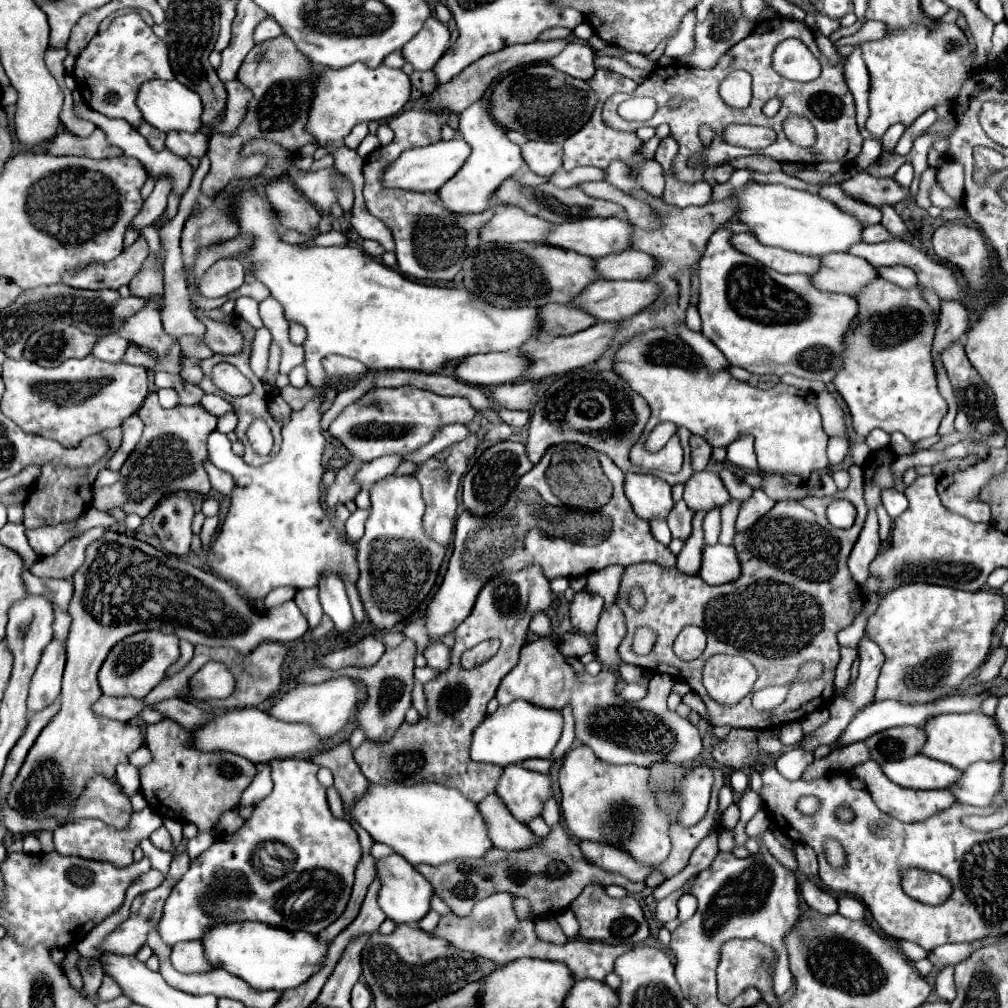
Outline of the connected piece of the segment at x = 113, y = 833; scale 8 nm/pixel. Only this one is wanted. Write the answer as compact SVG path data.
M144 807L142 811L134 811L132 819L128 821L126 829L108 827L100 819L80 819L70 825L62 825L54 831L54 847L60 855L76 855L92 861L106 861L114 867L128 867L132 863L132 851L134 847L149 838L152 831L156 831L162 825L162 817L156 815L150 807Z

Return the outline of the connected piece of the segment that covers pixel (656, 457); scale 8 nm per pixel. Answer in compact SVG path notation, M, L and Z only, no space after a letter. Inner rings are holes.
M672 437L660 451L648 451L644 447L646 439L640 439L638 445L632 447L632 463L646 467L646 469L658 469L658 471L668 471L668 473L678 473L680 471L680 459L682 459L682 449L678 437Z

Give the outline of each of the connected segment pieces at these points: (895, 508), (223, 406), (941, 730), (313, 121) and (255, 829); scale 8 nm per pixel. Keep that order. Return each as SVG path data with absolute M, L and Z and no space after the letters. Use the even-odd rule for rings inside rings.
M884 489L882 491L882 505L884 505L884 509L888 511L888 515L892 517L892 519L896 519L898 515L902 515L904 511L906 511L906 507L908 507L908 499L906 499L906 495L904 493L900 493L900 491L896 491L896 489Z
M204 395L200 403L202 403L210 413L214 413L214 415L218 415L218 417L234 409L228 401L224 401L224 399L222 399L222 397L218 397L218 395Z
M964 713L964 715L938 715L936 719L928 719L924 727L920 727L926 735L924 745L920 747L922 755L928 755L942 763L952 763L952 767L966 769L970 763L976 761L996 761L1000 759L1004 745L1002 735L994 723L992 717L986 717L982 713Z
M354 63L344 69L316 69L314 97L308 109L306 133L312 135L316 147L324 147L332 141L344 141L352 127L360 121L380 121L394 117L410 99L410 79L402 69L376 67L368 69L362 63Z
M276 759L276 761L272 761L270 765L272 765L274 791L272 791L266 799L262 799L260 803L256 803L256 807L254 807L250 819L248 819L232 837L216 839L214 845L212 845L208 851L204 851L202 855L198 855L198 857L190 863L190 867L188 867L188 871L182 875L182 879L174 885L170 897L166 899L166 903L164 903L164 915L162 915L160 923L158 923L158 933L160 933L160 937L162 937L168 945L174 945L174 943L180 943L180 941L192 941L192 939L202 937L214 923L218 923L216 919L222 919L222 921L246 921L246 919L250 919L250 921L260 921L260 923L268 923L268 925L274 925L274 927L284 927L284 929L288 929L288 931L300 931L300 929L302 929L302 931L308 931L308 933L316 935L316 933L320 933L322 929L326 929L330 923L334 923L334 921L342 915L342 911L346 909L346 903L348 903L350 891L352 891L352 883L354 883L354 871L356 871L356 865L358 865L360 859L362 859L362 847L360 847L360 843L358 843L356 831L352 829L352 825L350 825L346 819L336 819L336 817L330 813L330 807L328 807L328 801L326 801L326 787L320 785L318 779L316 779L318 765L314 765L312 761L306 761L306 759L280 759L280 761ZM260 847L264 847L264 871L256 869L256 867L254 867L254 861L252 861L254 853L256 853ZM220 869L224 869L224 871L236 871L236 873L244 875L248 893L246 893L244 897L226 895L226 893L224 893L224 895L212 893L212 891L210 891L210 883L214 881L214 875L216 875Z

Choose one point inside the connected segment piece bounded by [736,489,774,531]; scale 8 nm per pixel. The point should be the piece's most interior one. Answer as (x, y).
(759, 504)

